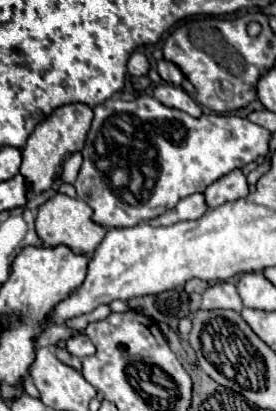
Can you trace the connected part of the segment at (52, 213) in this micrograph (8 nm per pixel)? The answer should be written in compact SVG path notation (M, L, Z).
M55 194L39 208L35 218L35 230L45 246L63 244L71 248L75 254L93 254L93 250L101 244L105 236L105 228L101 228L91 220L91 208L83 204L83 200L69 198L65 194Z

